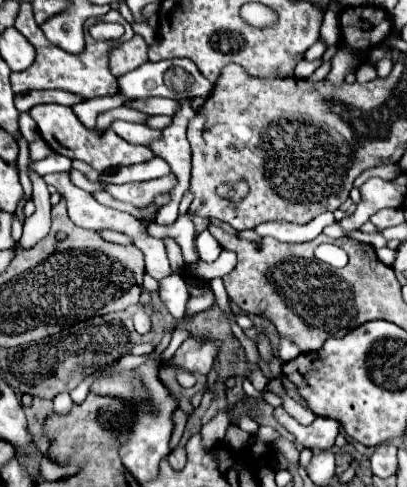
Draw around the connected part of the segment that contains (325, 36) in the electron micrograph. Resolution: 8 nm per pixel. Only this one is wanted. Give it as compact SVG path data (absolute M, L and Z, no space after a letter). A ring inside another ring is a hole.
M327 12L327 14L325 14L319 40L321 40L327 48L339 42L339 36L341 36L341 30L339 30L339 14L341 14L341 12Z

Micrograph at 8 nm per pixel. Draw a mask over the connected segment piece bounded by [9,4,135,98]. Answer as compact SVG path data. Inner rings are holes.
M21 4L21 12L17 14L15 28L33 44L33 48L37 50L37 56L35 56L35 62L27 70L23 70L23 72L11 72L9 80L11 80L13 92L17 95L32 90L67 90L67 92L73 92L73 94L83 96L83 98L97 98L97 96L115 96L115 94L119 94L117 78L109 70L109 52L115 46L119 46L121 42L131 40L135 36L135 32L133 32L131 24L115 8L111 8L111 12L107 12L107 16L103 16L101 20L103 22L122 24L125 27L125 33L117 42L95 42L95 40L91 40L91 36L85 36L87 38L85 52L73 56L73 54L61 52L57 46L53 46L43 36L41 28L37 26L37 22L33 18L31 4Z

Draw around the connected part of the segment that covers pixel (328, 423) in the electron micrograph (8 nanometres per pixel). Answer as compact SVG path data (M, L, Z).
M282 407L274 410L274 417L287 430L295 436L295 440L311 450L329 450L335 444L335 438L339 434L339 422L331 418L315 418L313 424L303 426L287 414Z

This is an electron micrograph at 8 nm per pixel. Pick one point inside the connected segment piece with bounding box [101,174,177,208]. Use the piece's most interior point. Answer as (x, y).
(139, 194)

